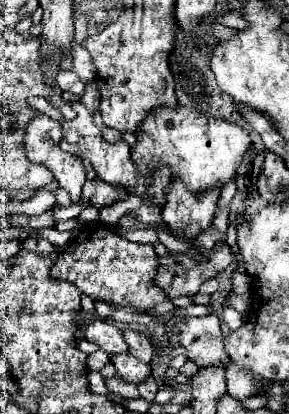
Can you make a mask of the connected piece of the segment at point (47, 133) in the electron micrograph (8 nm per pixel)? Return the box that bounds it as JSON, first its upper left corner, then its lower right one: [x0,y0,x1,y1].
[24,114,86,202]

